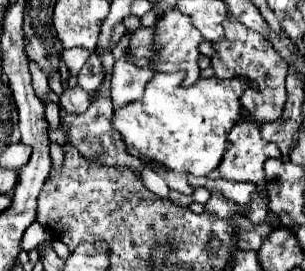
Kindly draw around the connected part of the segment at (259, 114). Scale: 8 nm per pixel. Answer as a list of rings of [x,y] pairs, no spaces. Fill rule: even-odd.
[[[229,17],[227,21],[223,21],[223,29],[225,29],[223,39],[217,39],[213,43],[213,49],[215,49],[211,57],[211,67],[215,71],[213,75],[217,79],[241,77],[249,81],[253,87],[247,87],[247,91],[243,93],[243,99],[241,99],[243,107],[261,125],[279,121],[287,101],[287,89],[285,89],[285,77],[289,69],[287,61],[275,51],[275,47],[267,39],[263,39],[263,35],[247,29],[237,19]]]

